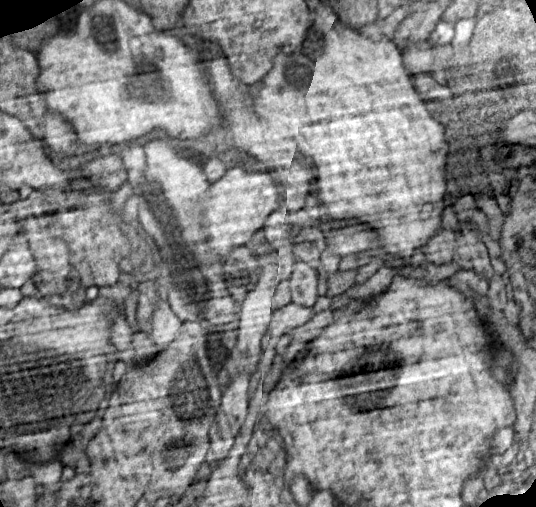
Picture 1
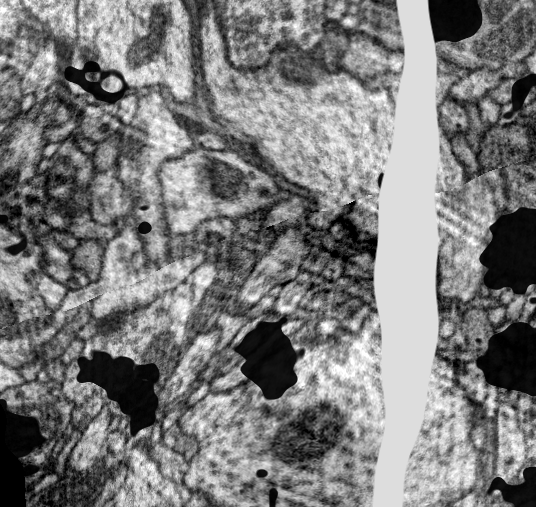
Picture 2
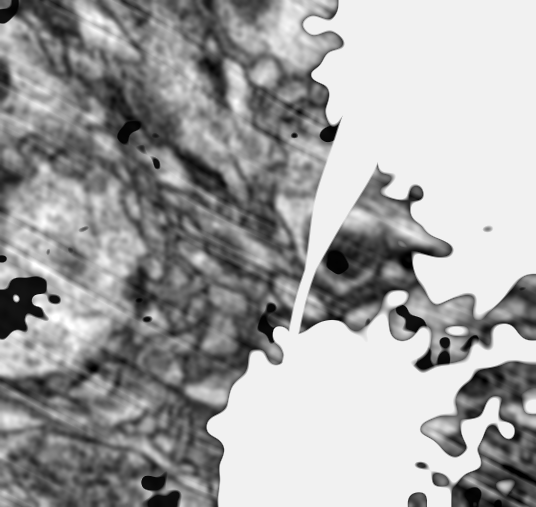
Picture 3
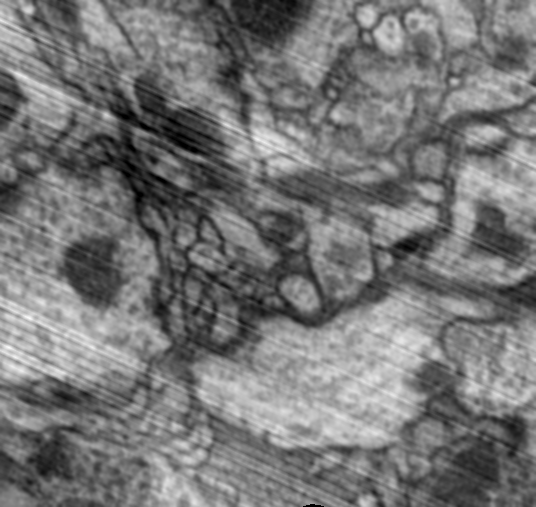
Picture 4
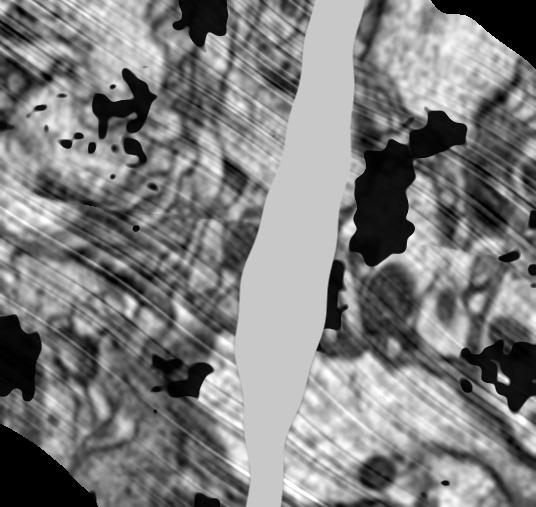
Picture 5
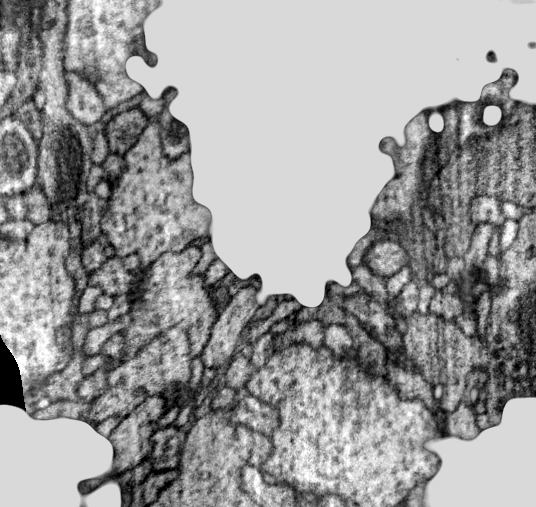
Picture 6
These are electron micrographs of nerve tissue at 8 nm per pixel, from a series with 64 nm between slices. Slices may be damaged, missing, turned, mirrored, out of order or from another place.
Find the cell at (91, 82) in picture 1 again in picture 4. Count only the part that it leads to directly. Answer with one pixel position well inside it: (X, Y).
(515, 215)

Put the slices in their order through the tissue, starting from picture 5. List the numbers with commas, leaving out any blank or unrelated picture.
5, 6, 3, 2, 4, 1

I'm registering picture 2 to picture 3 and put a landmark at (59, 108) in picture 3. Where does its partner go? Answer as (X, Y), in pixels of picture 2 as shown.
(154, 463)

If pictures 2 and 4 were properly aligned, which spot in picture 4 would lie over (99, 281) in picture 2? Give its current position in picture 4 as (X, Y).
(274, 127)

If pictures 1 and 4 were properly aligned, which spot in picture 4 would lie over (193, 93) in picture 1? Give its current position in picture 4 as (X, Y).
(461, 275)

